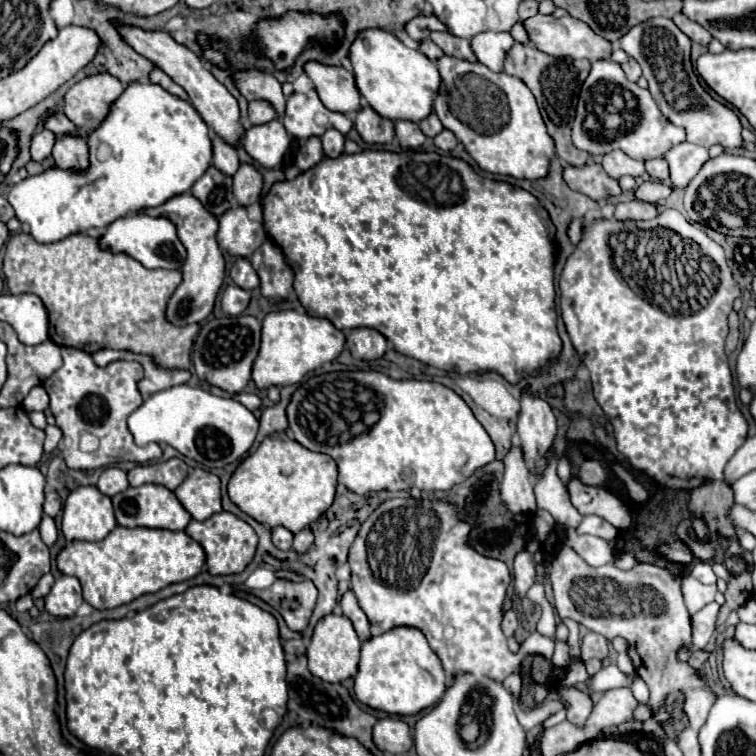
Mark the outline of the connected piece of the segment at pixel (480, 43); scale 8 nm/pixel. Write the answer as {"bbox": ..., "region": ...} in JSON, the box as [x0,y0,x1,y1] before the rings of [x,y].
{"bbox":[471,32,515,72],"region":[[[483,32],[471,40],[473,52],[477,54],[479,62],[493,72],[503,72],[503,60],[513,44],[515,40],[507,32]]]}

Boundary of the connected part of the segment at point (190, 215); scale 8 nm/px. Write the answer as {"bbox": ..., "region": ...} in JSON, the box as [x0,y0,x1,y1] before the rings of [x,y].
{"bbox":[139,194,225,326],"region":[[[181,194],[175,196],[171,200],[167,200],[167,204],[161,204],[159,208],[145,208],[139,210],[139,214],[147,214],[147,216],[161,216],[167,218],[175,224],[177,228],[177,236],[183,242],[183,246],[187,248],[187,260],[185,266],[181,268],[183,274],[183,282],[179,284],[179,288],[173,292],[169,304],[167,304],[167,320],[175,326],[187,326],[187,324],[199,324],[201,320],[205,320],[213,306],[215,306],[215,296],[223,284],[223,276],[225,276],[225,260],[223,260],[223,252],[217,246],[215,234],[217,234],[217,220],[215,216],[211,216],[201,204],[199,200],[195,200],[191,194]]]}

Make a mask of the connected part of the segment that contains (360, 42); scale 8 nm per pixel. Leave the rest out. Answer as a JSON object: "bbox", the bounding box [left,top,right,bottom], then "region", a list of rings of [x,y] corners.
{"bbox":[351,28,441,122],"region":[[[375,28],[361,32],[351,46],[351,64],[355,70],[355,82],[361,96],[371,108],[387,120],[411,120],[421,122],[433,110],[433,100],[439,94],[441,76],[437,64],[423,52],[407,48],[397,36],[387,30]]]}

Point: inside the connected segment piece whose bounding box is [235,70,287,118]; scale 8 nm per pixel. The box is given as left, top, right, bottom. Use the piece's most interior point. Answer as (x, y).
(255, 85)

